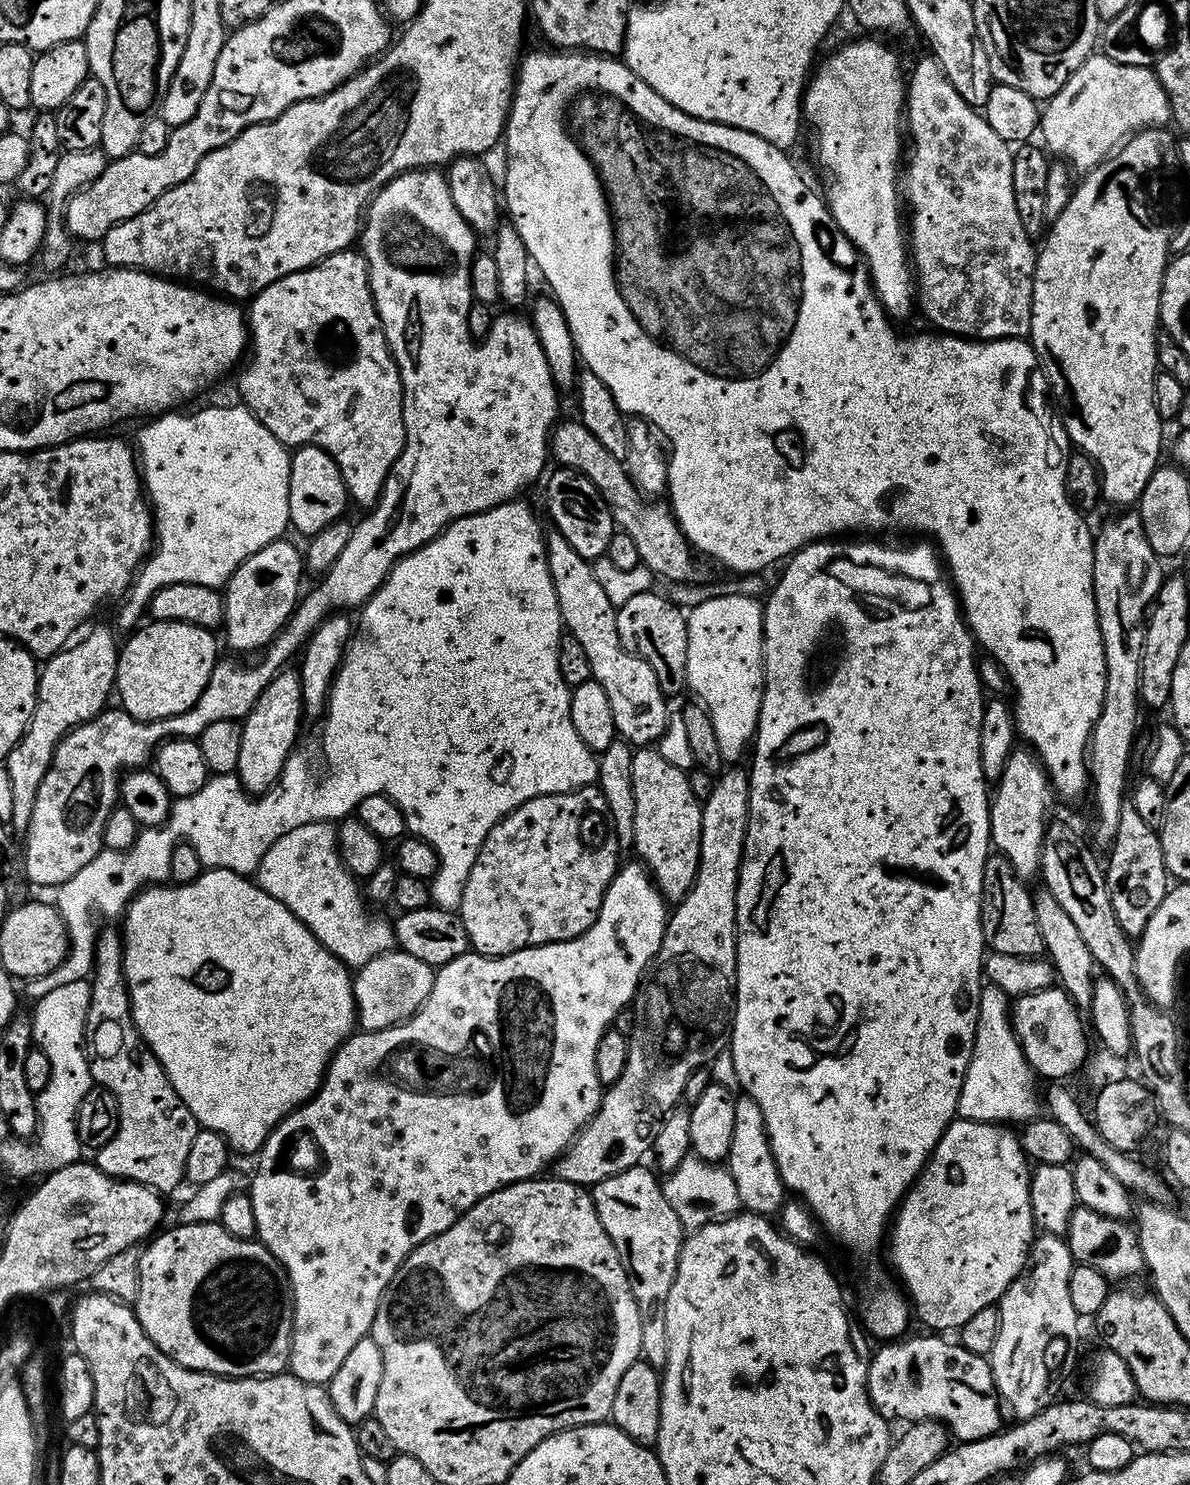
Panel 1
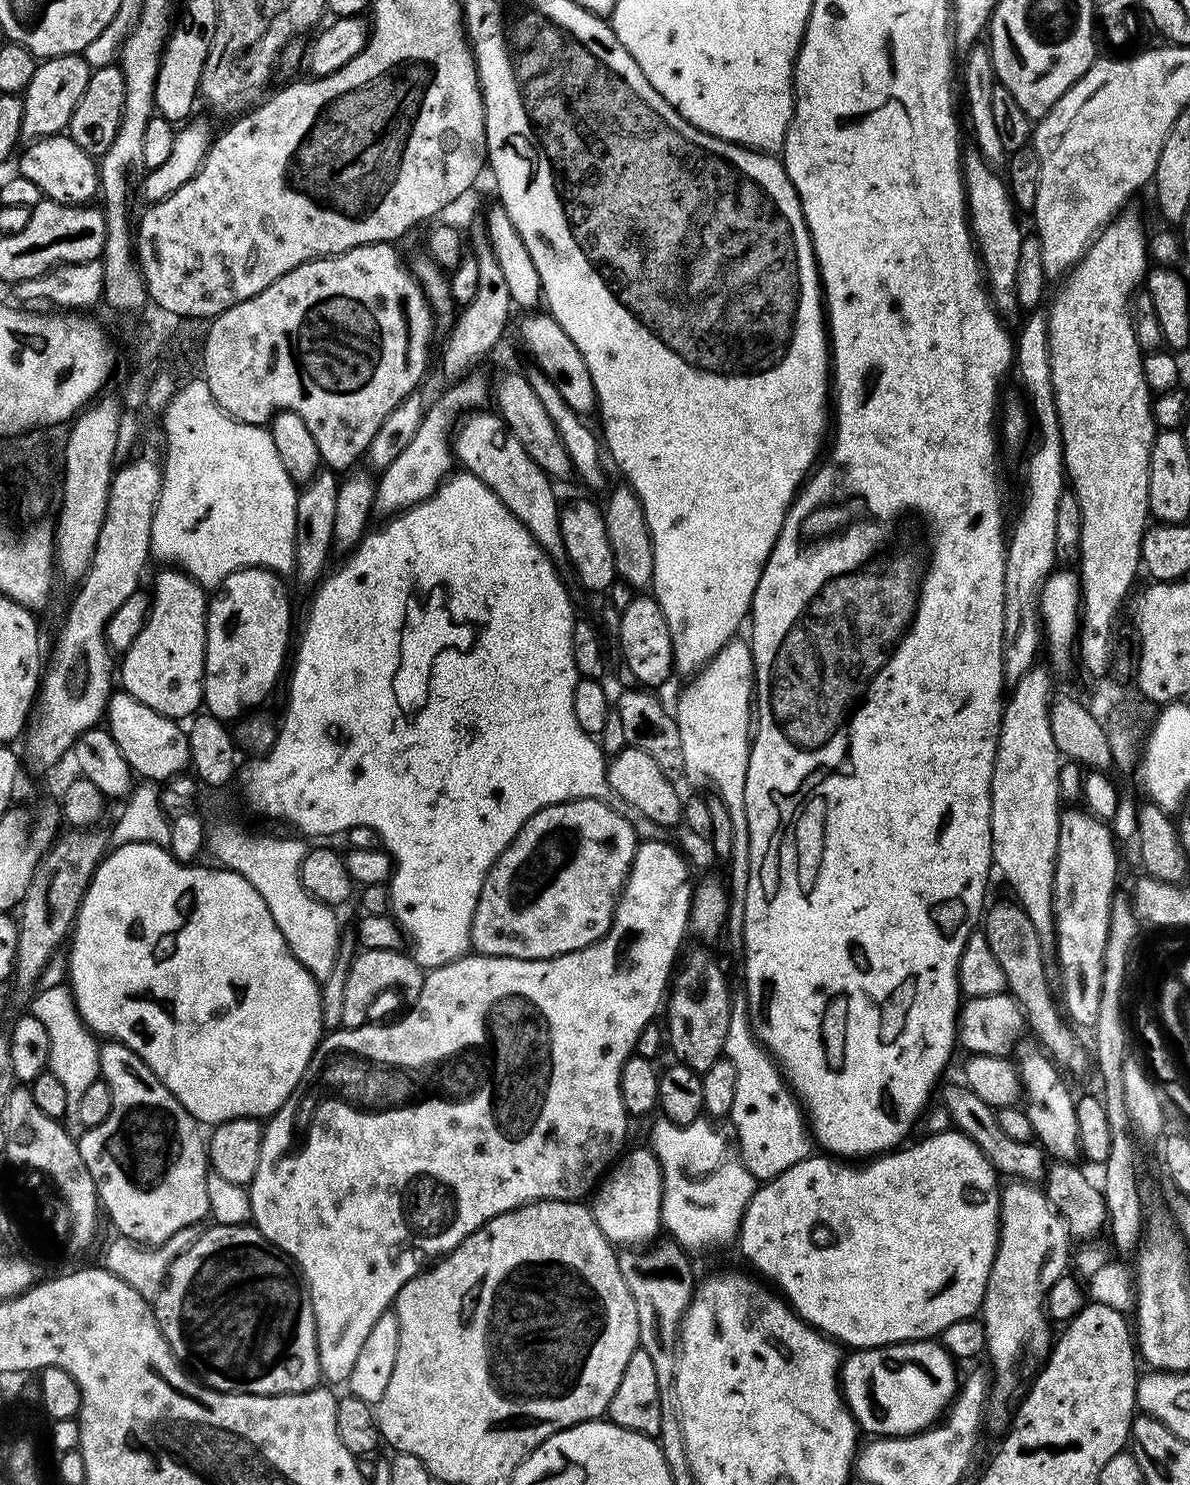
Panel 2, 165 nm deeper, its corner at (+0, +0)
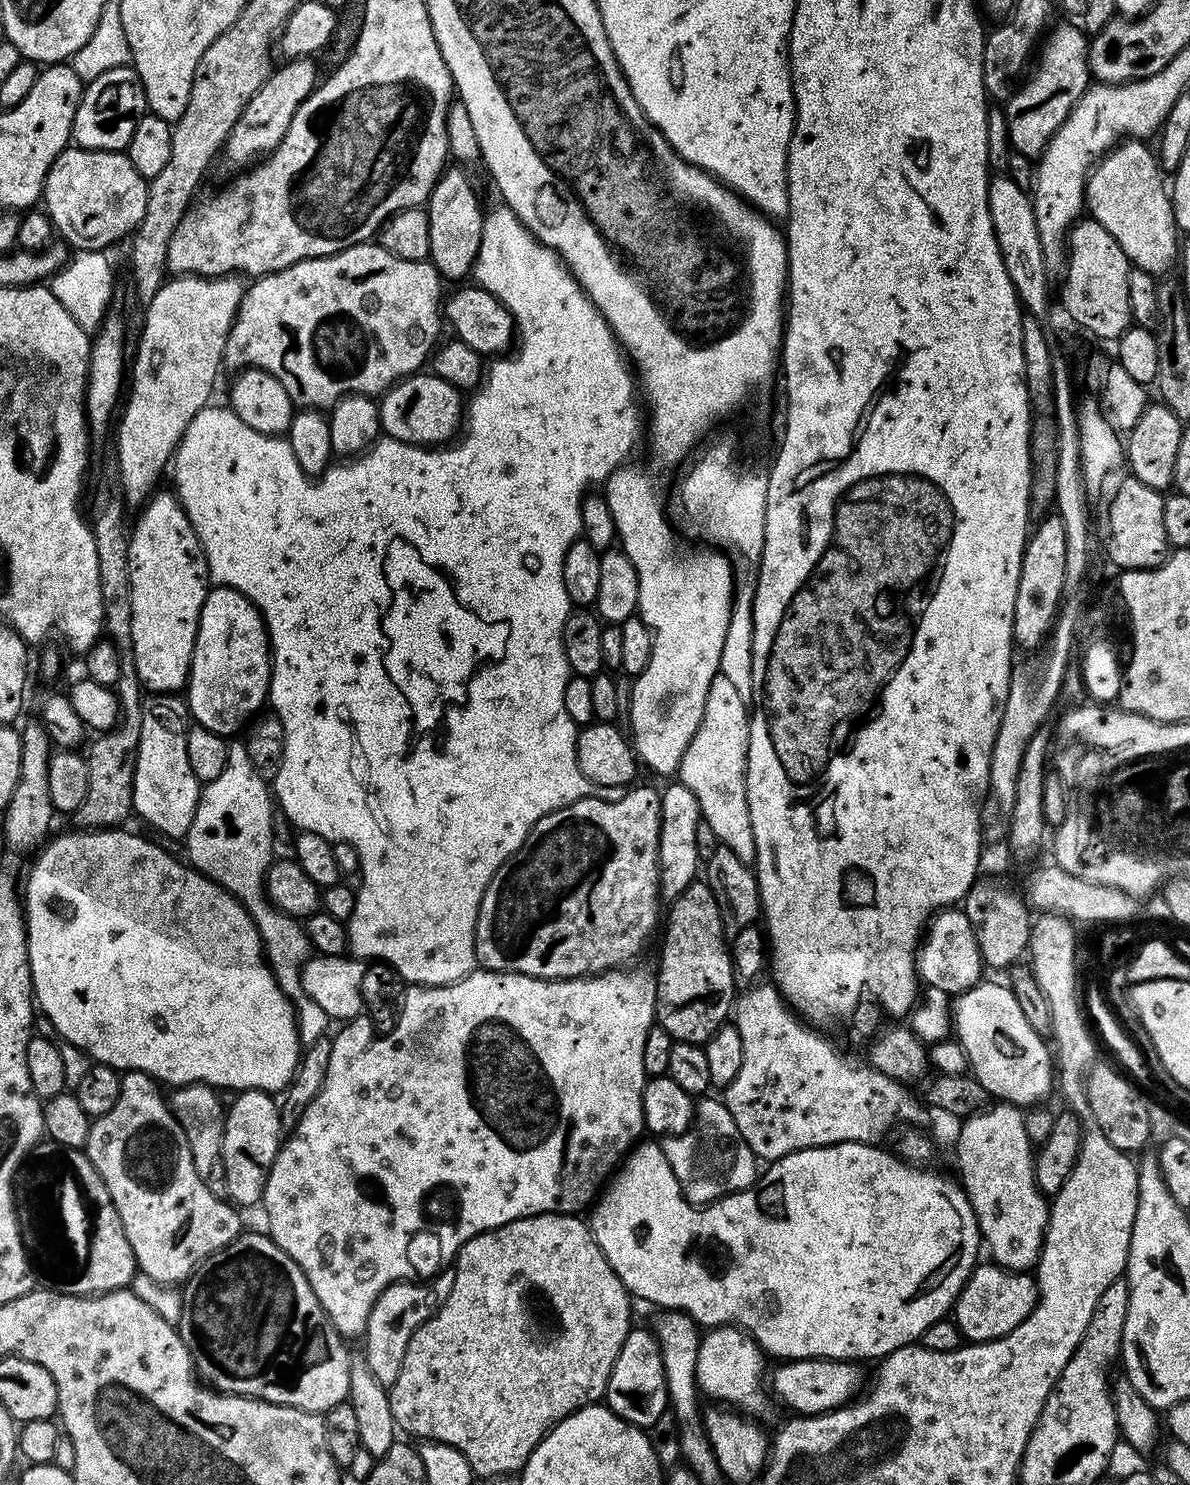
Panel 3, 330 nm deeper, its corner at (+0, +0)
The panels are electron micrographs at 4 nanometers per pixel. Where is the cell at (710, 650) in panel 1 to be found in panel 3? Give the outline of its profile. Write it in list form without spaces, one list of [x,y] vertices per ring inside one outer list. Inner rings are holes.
[[[718,674],[714,678],[714,682],[710,682],[710,690],[706,694],[706,710],[702,714],[702,722],[698,726],[698,730],[694,734],[694,738],[690,738],[690,746],[686,746],[686,754],[682,754],[682,762],[678,769],[679,783],[686,786],[686,790],[690,790],[690,794],[694,794],[694,798],[698,798],[698,806],[700,807],[700,815],[703,823],[710,826],[710,830],[714,830],[717,841],[726,845],[730,850],[734,850],[734,854],[738,854],[738,858],[742,858],[742,862],[751,865],[756,858],[756,847],[754,846],[754,830],[750,826],[750,810],[746,802],[746,774],[748,773],[748,721],[750,719],[750,704],[742,698],[742,694],[738,694],[736,687],[730,682],[730,678],[726,678],[722,674]]]

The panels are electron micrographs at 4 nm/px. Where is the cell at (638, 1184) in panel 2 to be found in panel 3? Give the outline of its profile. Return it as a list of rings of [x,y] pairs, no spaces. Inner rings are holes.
[[[644,1138],[623,1157],[610,1183],[599,1193],[591,1209],[592,1237],[598,1242],[602,1254],[606,1254],[606,1262],[610,1262],[614,1274],[618,1274],[629,1293],[633,1297],[641,1296],[657,1304],[657,1309],[685,1312],[697,1325],[708,1330],[725,1326],[739,1328],[756,1341],[761,1352],[769,1357],[780,1356],[776,1358],[781,1361],[822,1358],[876,1362],[902,1346],[917,1343],[926,1326],[945,1319],[953,1311],[957,1294],[964,1288],[968,1275],[978,1263],[976,1255],[982,1252],[980,1227],[972,1204],[963,1187],[953,1177],[952,1181],[940,1172],[927,1172],[927,1167],[901,1160],[895,1151],[888,1149],[887,1152],[884,1148],[876,1147],[880,1146],[872,1142],[842,1142],[791,1152],[780,1160],[771,1161],[765,1167],[768,1169],[759,1173],[752,1187],[741,1192],[730,1192],[712,1204],[697,1206],[688,1203],[680,1192],[678,1178],[674,1178],[674,1170],[659,1143],[655,1139]]]

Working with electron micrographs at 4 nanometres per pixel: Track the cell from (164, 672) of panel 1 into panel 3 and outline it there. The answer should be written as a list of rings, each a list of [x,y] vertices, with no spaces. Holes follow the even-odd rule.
[[[175,491],[153,492],[138,515],[128,537],[134,666],[147,691],[172,692],[188,682],[198,622],[210,591],[208,559]]]

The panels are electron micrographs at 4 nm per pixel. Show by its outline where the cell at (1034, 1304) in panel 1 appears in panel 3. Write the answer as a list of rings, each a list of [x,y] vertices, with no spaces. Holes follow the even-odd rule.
[[[996,1102],[973,1112],[961,1124],[964,1125],[956,1136],[956,1168],[960,1171],[958,1180],[972,1204],[986,1252],[1001,1268],[1014,1272],[1035,1269],[1040,1251],[1044,1249],[1050,1204],[1036,1184],[1034,1142],[1026,1134],[1024,1112],[1015,1104]]]

